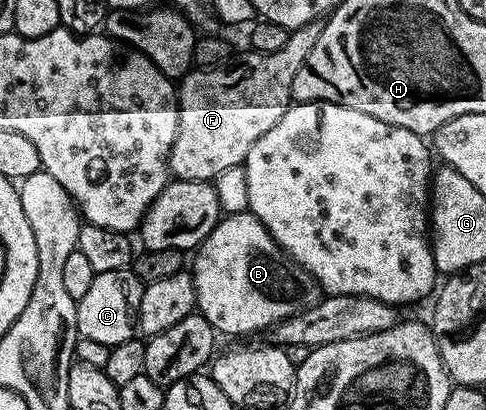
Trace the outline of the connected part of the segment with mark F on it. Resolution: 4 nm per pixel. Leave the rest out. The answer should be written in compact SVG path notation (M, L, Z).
M324 20L312 21L292 30L287 43L283 43L279 51L248 51L242 57L234 56L228 63L215 69L197 67L180 78L177 110L181 114L173 150L167 158L170 174L179 181L213 181L227 171L227 167L244 166L251 147L255 147L255 139L267 135L267 131L271 131L271 127L275 127L275 123L279 123L279 119L283 119L289 110L291 83L295 83L295 74L299 72L299 67L303 67L307 55L311 55L311 47L315 47L315 39L319 39L324 26Z

